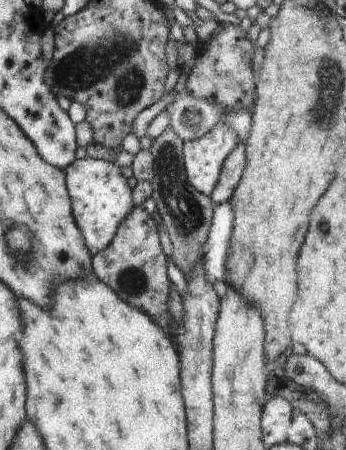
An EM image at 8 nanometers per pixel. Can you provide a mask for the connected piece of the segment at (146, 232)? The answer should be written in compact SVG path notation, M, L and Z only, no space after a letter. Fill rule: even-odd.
M134 207L124 222L120 224L112 244L92 256L92 269L96 276L111 286L124 302L130 306L145 311L155 323L162 326L168 332L176 326L168 312L168 292L170 292L170 280L166 276L166 264L162 264L162 258L156 258L154 264L160 262L160 268L150 268L148 272L140 274L140 254L148 256L162 256L156 222L144 208Z

